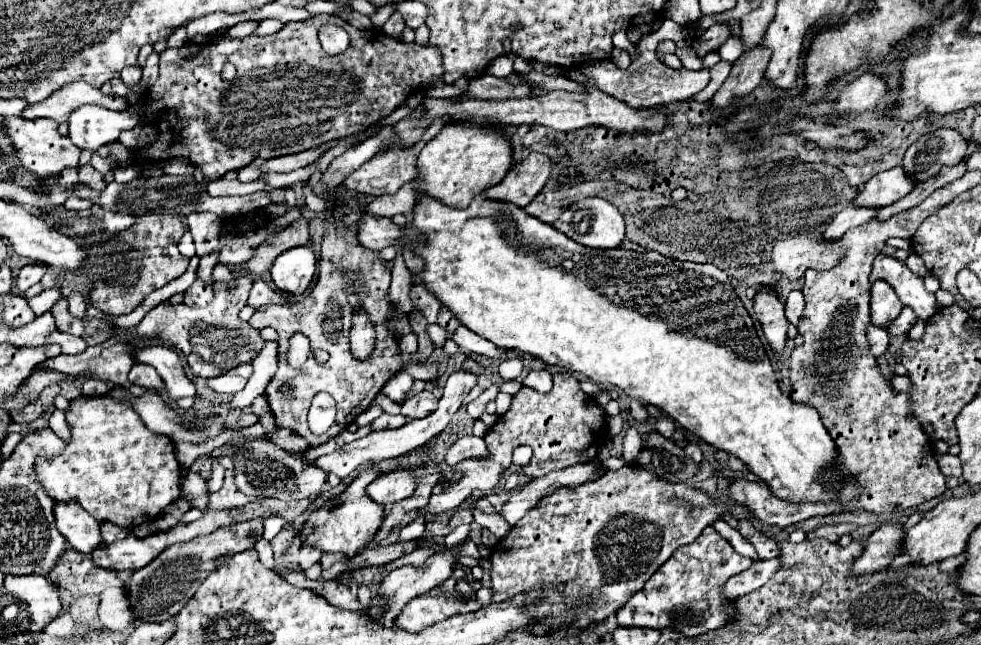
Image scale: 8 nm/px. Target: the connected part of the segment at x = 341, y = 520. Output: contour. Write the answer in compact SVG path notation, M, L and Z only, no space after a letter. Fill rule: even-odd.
M367 468L361 470L359 476L347 486L347 490L327 506L315 510L303 528L299 530L299 538L303 544L311 544L313 548L319 548L321 552L343 552L347 558L353 558L359 554L375 536L375 532L381 526L381 516L383 516L383 506L375 504L373 500L367 498L365 488L379 476L377 468ZM329 506L337 506L337 510L329 510Z

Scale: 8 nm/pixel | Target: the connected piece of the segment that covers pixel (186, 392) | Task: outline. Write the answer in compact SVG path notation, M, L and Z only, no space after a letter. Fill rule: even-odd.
M155 344L155 346L137 348L135 354L137 354L135 356L137 362L151 364L157 370L157 374L165 382L165 390L167 390L171 400L195 396L195 384L185 374L185 368L183 368L177 352L173 352L171 348Z

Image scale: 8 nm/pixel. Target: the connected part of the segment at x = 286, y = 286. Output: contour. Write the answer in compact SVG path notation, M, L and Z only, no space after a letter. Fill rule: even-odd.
M297 246L281 252L269 268L275 286L289 294L301 294L315 276L317 258L311 246Z

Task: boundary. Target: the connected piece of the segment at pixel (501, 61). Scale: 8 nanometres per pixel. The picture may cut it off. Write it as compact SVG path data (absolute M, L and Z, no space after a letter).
M501 56L501 58L493 60L489 64L489 68L487 68L487 74L499 76L499 78L503 78L503 76L507 76L511 72L513 72L513 60L511 60L511 56Z

